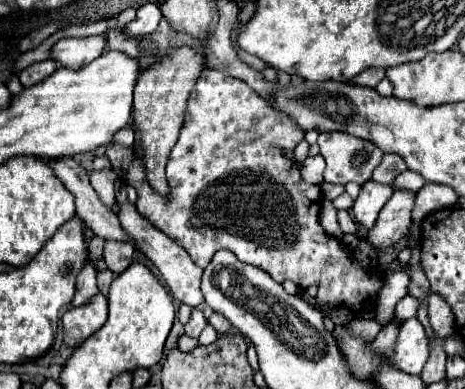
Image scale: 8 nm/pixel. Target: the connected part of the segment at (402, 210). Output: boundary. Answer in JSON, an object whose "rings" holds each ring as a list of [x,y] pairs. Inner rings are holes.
{"rings":[[[394,189],[392,197],[380,211],[376,225],[366,233],[374,247],[390,247],[408,233],[414,201],[416,193],[408,193],[408,189]]]}

